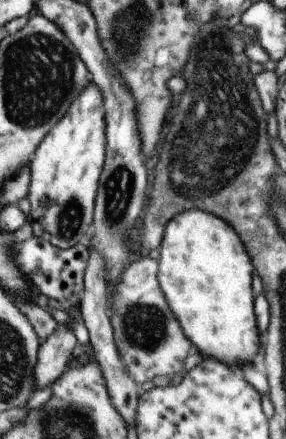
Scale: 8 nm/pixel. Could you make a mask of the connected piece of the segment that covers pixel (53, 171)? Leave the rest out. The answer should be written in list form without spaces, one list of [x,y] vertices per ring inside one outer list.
[[[92,82],[71,105],[47,137],[39,144],[31,160],[31,185],[28,192],[31,211],[28,221],[33,235],[58,249],[86,244],[90,235],[100,176],[106,161],[106,119],[104,96]]]

